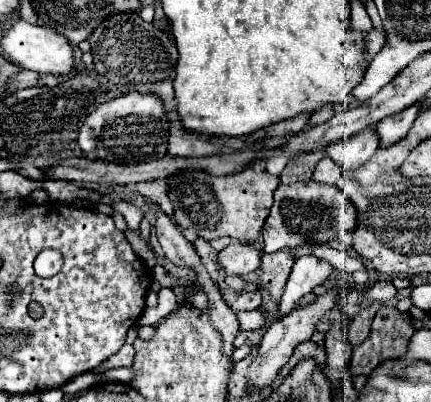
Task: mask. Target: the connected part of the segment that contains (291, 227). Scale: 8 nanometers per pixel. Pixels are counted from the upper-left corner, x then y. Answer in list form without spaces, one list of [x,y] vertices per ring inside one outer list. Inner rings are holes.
[[[297,181],[279,185],[275,191],[275,203],[263,225],[263,251],[275,253],[285,247],[301,247],[309,243],[325,245],[339,239],[341,231],[353,233],[357,229],[357,207],[339,189],[327,183]]]

